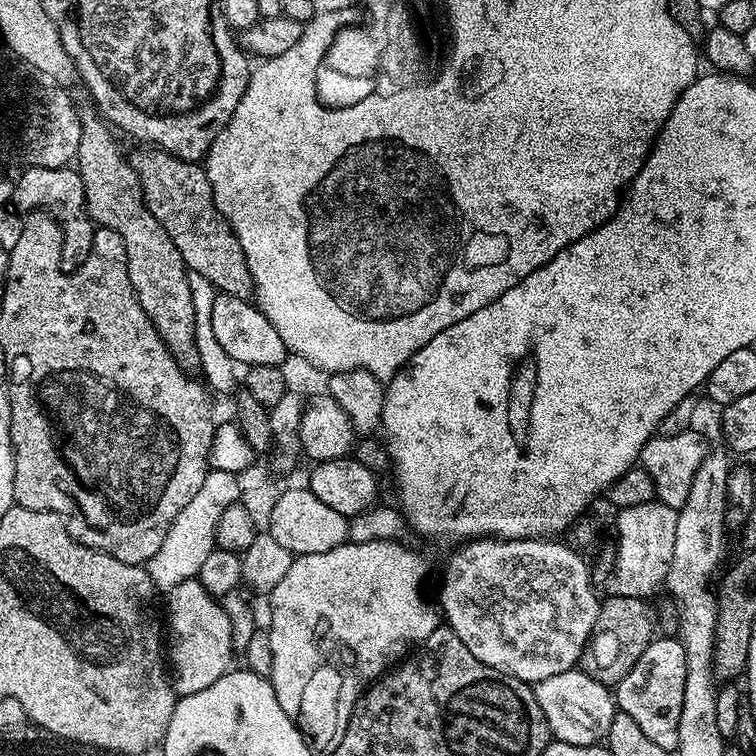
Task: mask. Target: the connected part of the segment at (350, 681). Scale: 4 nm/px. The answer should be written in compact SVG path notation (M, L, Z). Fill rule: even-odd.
M371 540L365 544L347 542L326 553L296 556L290 570L286 570L286 575L282 577L282 582L278 582L278 586L274 586L274 590L270 593L272 621L266 625L270 638L270 650L274 650L274 666L270 677L272 689L278 698L278 706L282 706L282 710L286 710L288 717L295 722L300 733L305 736L309 745L317 753L330 754L338 746L338 742L342 742L342 734L346 734L350 714L359 702L364 689L379 680L393 666L401 663L413 649L423 644L426 638L430 638L430 634L434 634L434 630L438 626L438 612L433 605L433 609L428 605L428 600L424 597L424 579L427 576L428 564L418 553L404 552L403 546L396 540Z

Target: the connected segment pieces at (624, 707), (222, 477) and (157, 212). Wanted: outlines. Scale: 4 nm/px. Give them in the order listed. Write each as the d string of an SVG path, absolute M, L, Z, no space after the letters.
M653 639L652 643L634 662L634 670L626 674L615 685L615 707L625 712L650 742L665 748L668 753L675 753L678 746L678 718L682 718L682 690L686 690L686 650L679 639Z
M211 469L206 482L198 489L198 494L182 506L178 518L166 530L166 538L158 549L158 554L147 562L150 578L156 583L157 589L167 590L178 586L187 580L195 580L200 575L204 559L217 548L216 531L219 519L229 505L235 505L241 499L242 484L240 486L238 476L227 473L226 470Z
M140 146L137 149L136 153L131 153L130 163L140 179L146 206L150 214L158 218L162 230L170 234L174 246L178 246L178 254L182 254L189 272L202 274L206 282L215 286L217 293L251 301L254 289L246 254L242 254L234 230L214 202L214 190L203 167L161 148Z

